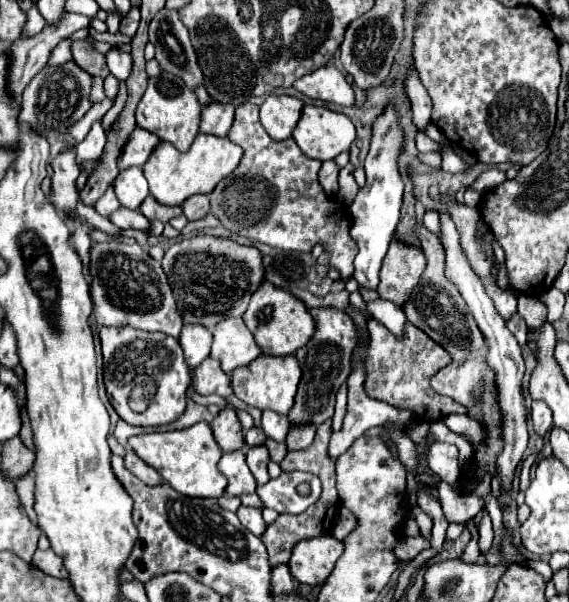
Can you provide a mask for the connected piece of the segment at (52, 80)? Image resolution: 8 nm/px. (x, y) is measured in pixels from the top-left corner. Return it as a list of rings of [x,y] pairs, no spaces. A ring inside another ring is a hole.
[[[73,60],[65,62],[63,66],[45,66],[29,82],[29,86],[21,96],[19,122],[29,124],[31,130],[47,138],[47,142],[51,144],[59,136],[63,136],[75,122],[79,122],[79,118],[87,114],[87,110],[93,106],[89,94],[91,94],[91,76],[79,66],[75,66]],[[41,98],[43,98],[43,114],[41,114]]]

